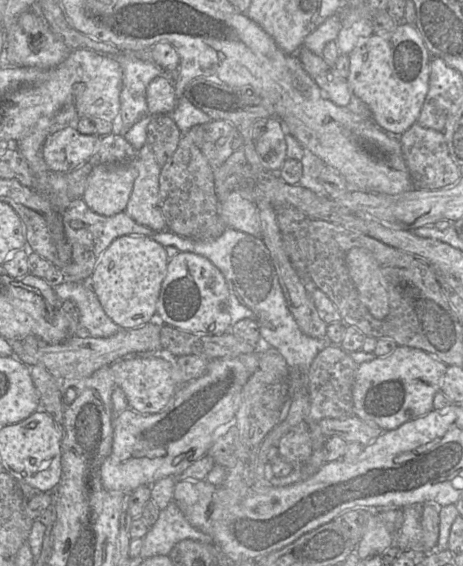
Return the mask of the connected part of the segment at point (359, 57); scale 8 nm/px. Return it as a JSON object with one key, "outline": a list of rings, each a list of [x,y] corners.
{"outline":[[[401,22],[392,31],[360,40],[349,54],[347,82],[370,108],[372,120],[378,127],[388,134],[402,135],[418,121],[429,90],[432,58],[415,25]]]}

